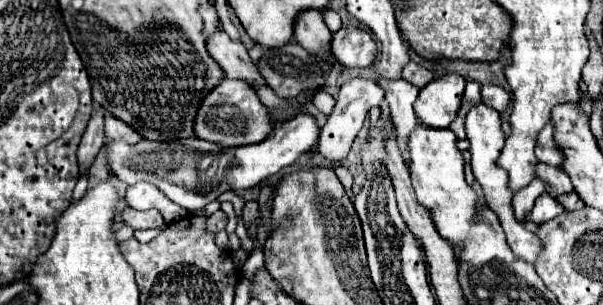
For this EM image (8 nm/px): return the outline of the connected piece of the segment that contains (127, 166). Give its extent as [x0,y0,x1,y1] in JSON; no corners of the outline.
[108,113,320,213]

